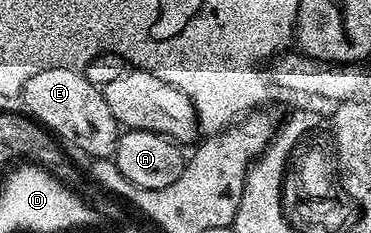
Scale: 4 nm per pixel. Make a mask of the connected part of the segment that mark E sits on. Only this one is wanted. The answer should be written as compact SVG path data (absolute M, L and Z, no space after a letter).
M49 68L40 70L40 74L32 74L32 78L24 82L20 103L39 124L45 124L59 141L67 145L75 144L90 158L110 158L118 149L120 125L117 118L112 110L108 110L108 102L101 88L92 86L92 82L88 82L86 75L77 68Z

